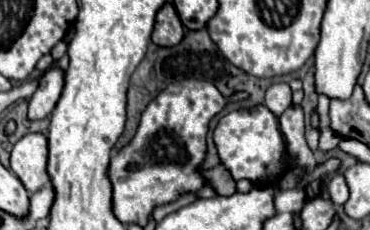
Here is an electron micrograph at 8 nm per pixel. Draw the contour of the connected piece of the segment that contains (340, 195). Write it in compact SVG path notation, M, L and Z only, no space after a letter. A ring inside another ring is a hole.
M336 175L328 181L328 191L330 191L330 197L332 197L332 203L334 205L344 205L346 199L348 199L348 185L344 181L342 175Z

